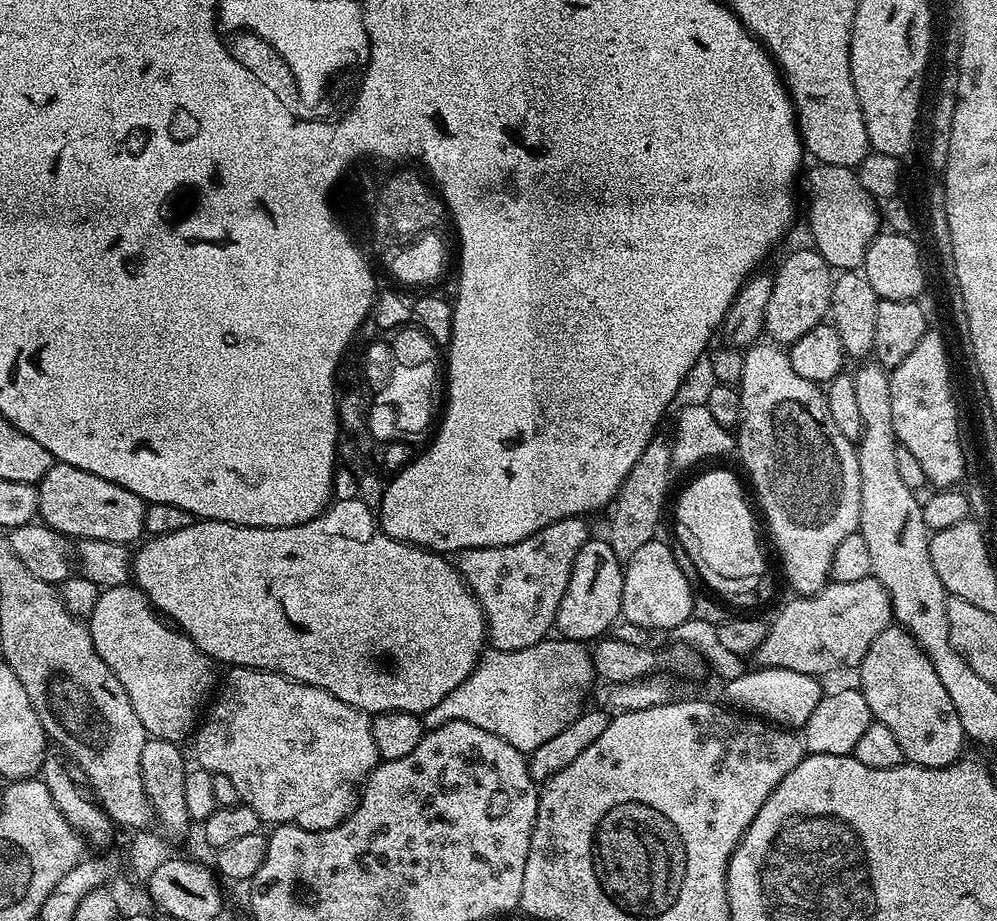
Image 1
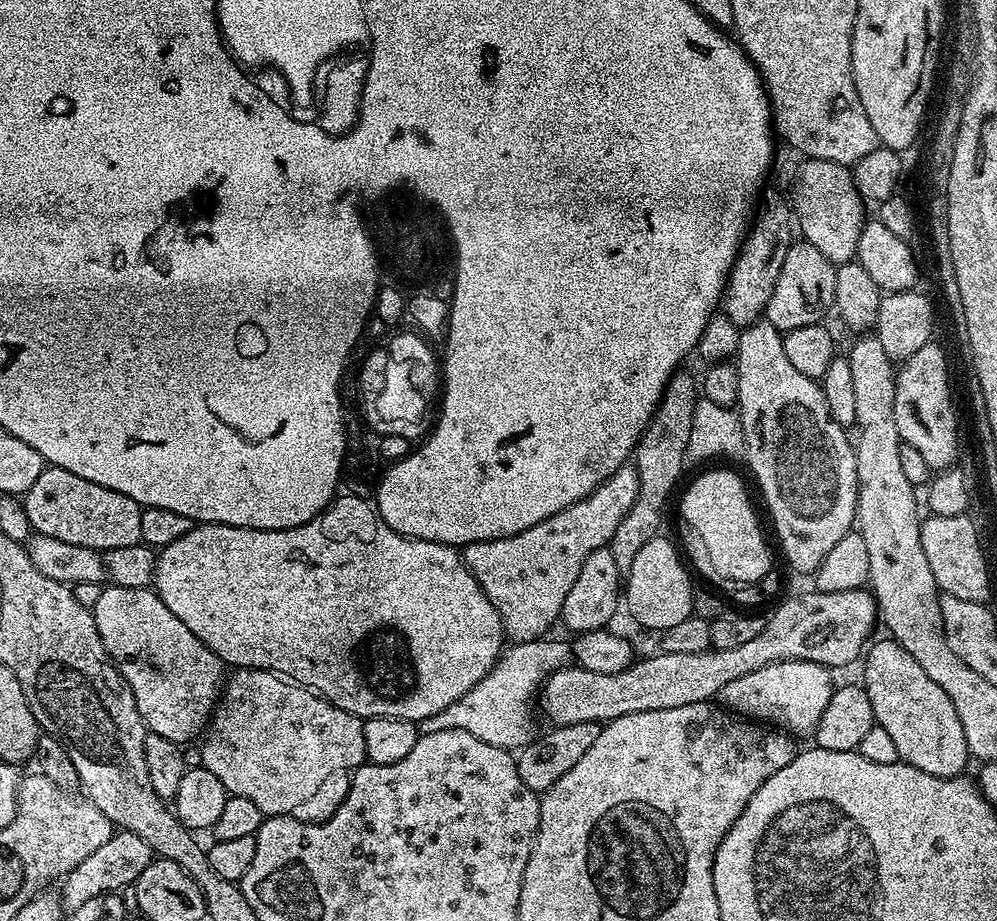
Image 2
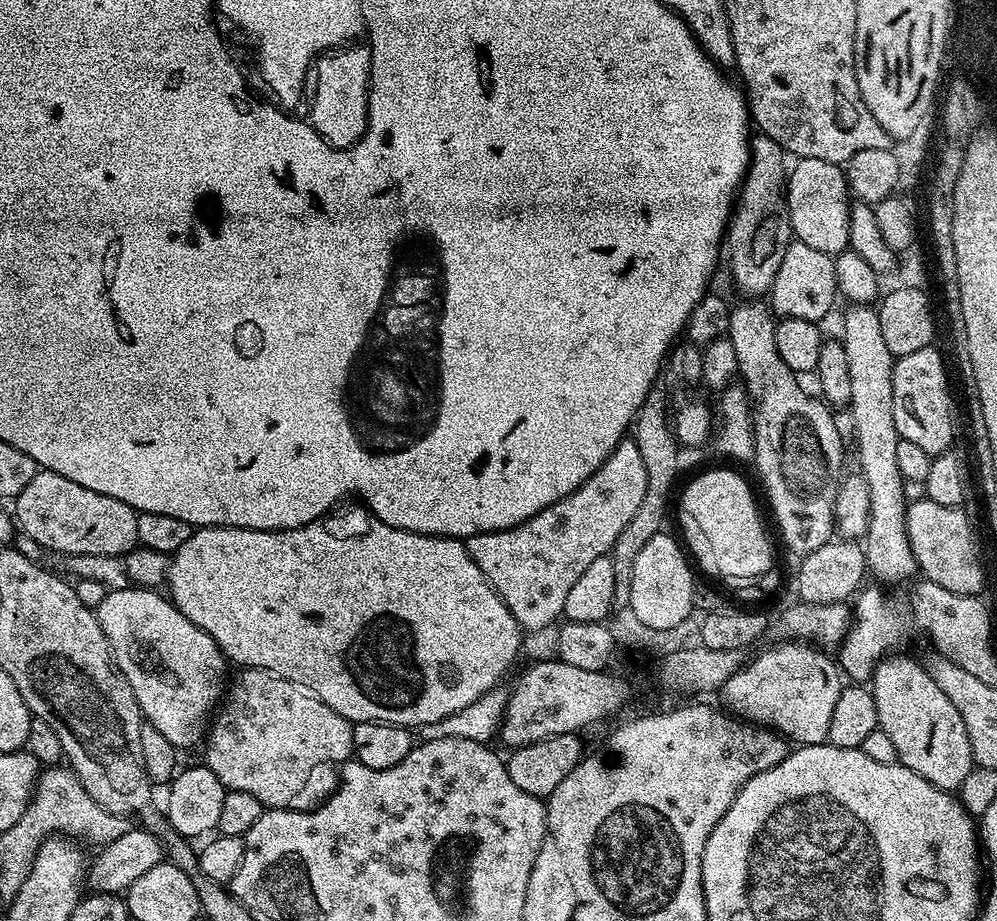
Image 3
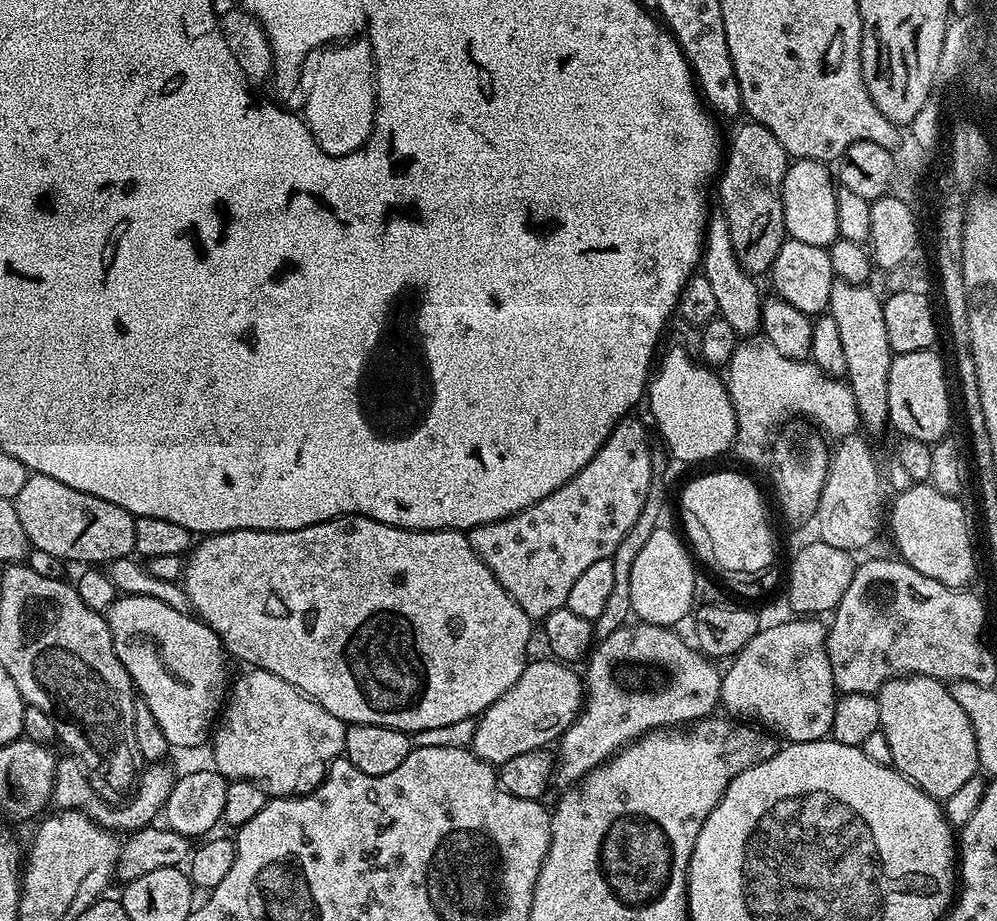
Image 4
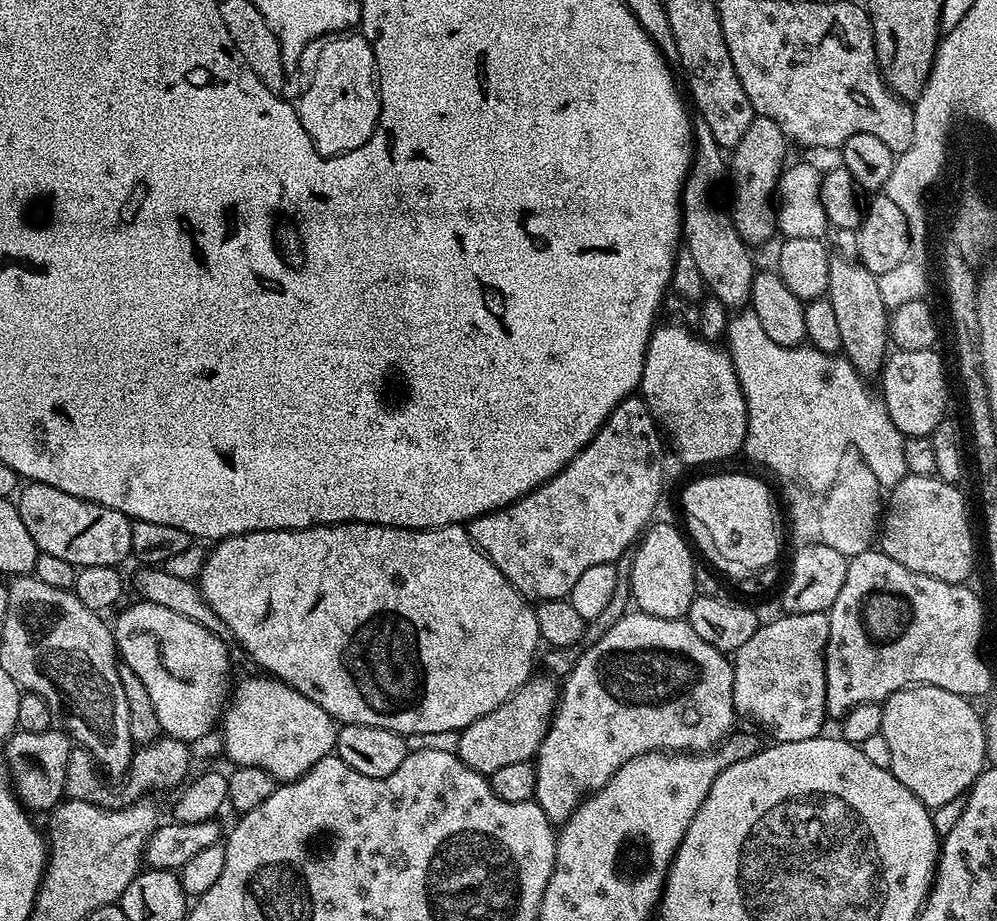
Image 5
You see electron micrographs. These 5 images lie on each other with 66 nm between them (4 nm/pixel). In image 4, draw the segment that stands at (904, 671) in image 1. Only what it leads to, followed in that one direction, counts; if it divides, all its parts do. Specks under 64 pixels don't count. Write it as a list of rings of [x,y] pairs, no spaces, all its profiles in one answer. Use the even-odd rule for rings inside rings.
[[[894,676],[876,696],[880,731],[890,742],[891,767],[914,781],[928,796],[948,800],[980,768],[978,746],[966,710],[954,702],[951,691],[933,676]]]

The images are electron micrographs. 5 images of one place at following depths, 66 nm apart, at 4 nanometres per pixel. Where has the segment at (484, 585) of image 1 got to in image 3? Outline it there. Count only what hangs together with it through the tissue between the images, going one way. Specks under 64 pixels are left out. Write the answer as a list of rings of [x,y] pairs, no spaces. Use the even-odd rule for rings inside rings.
[[[625,438],[578,490],[518,526],[467,537],[468,553],[525,633],[551,629],[564,616],[566,597],[574,582],[582,578],[590,562],[609,555],[645,493],[641,451],[632,438]]]

